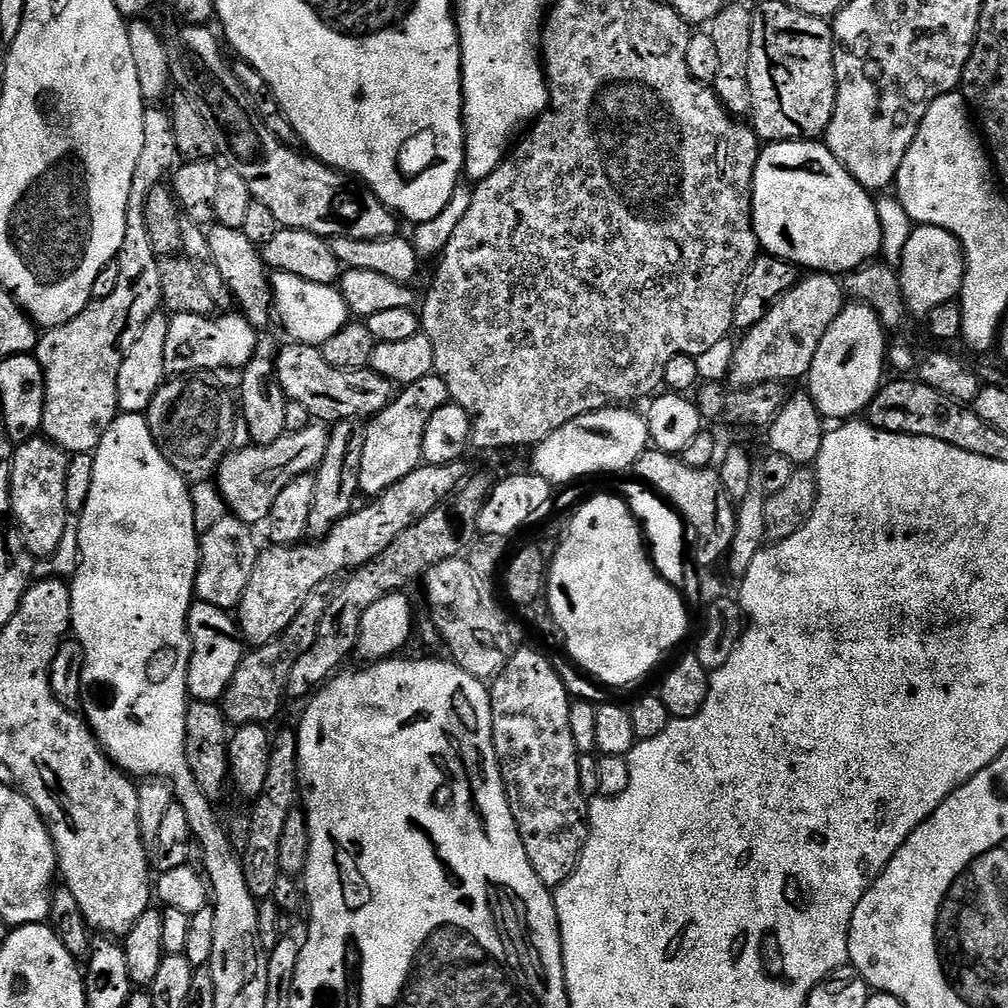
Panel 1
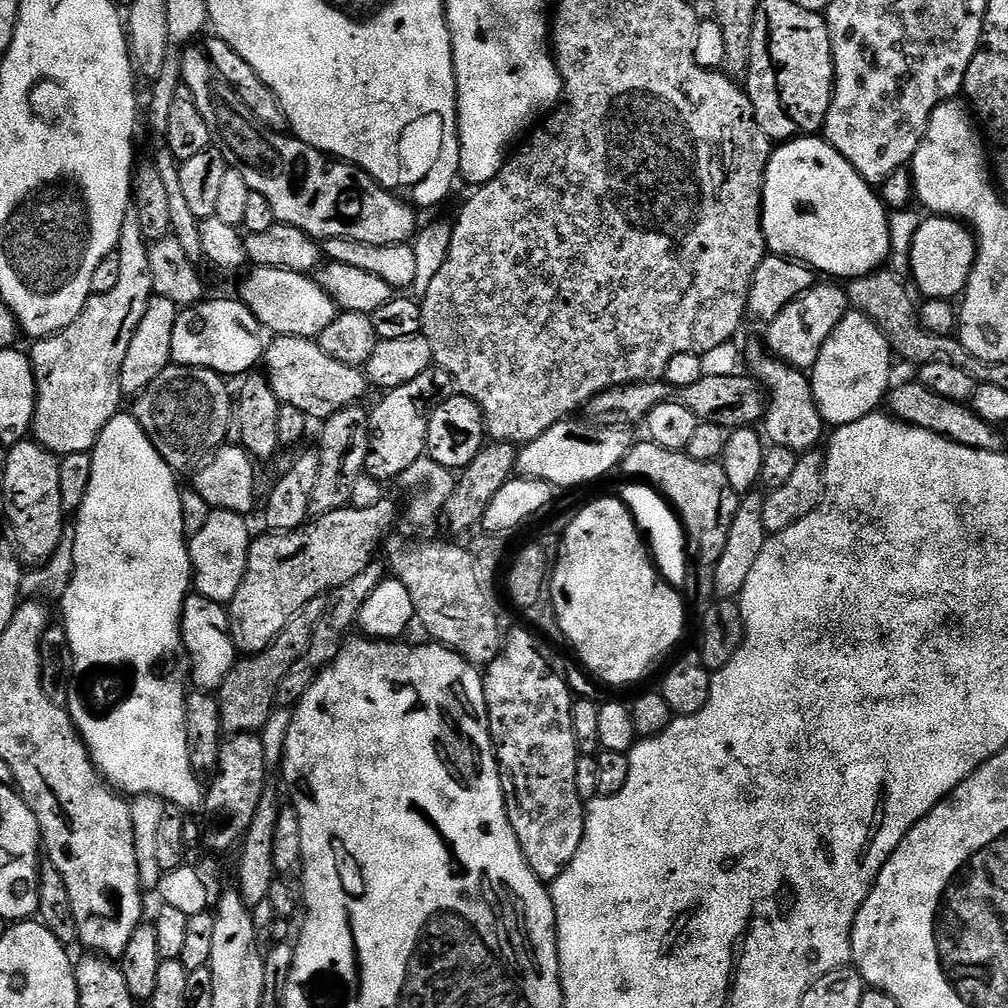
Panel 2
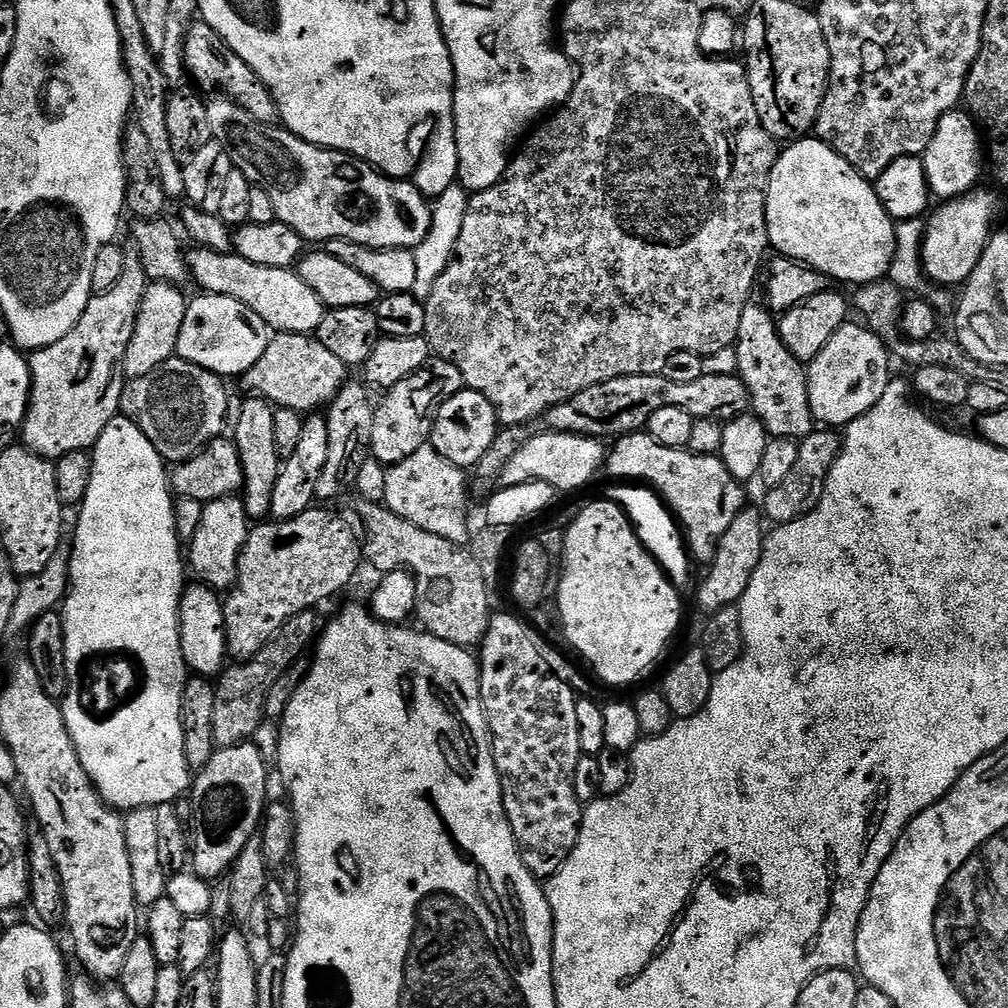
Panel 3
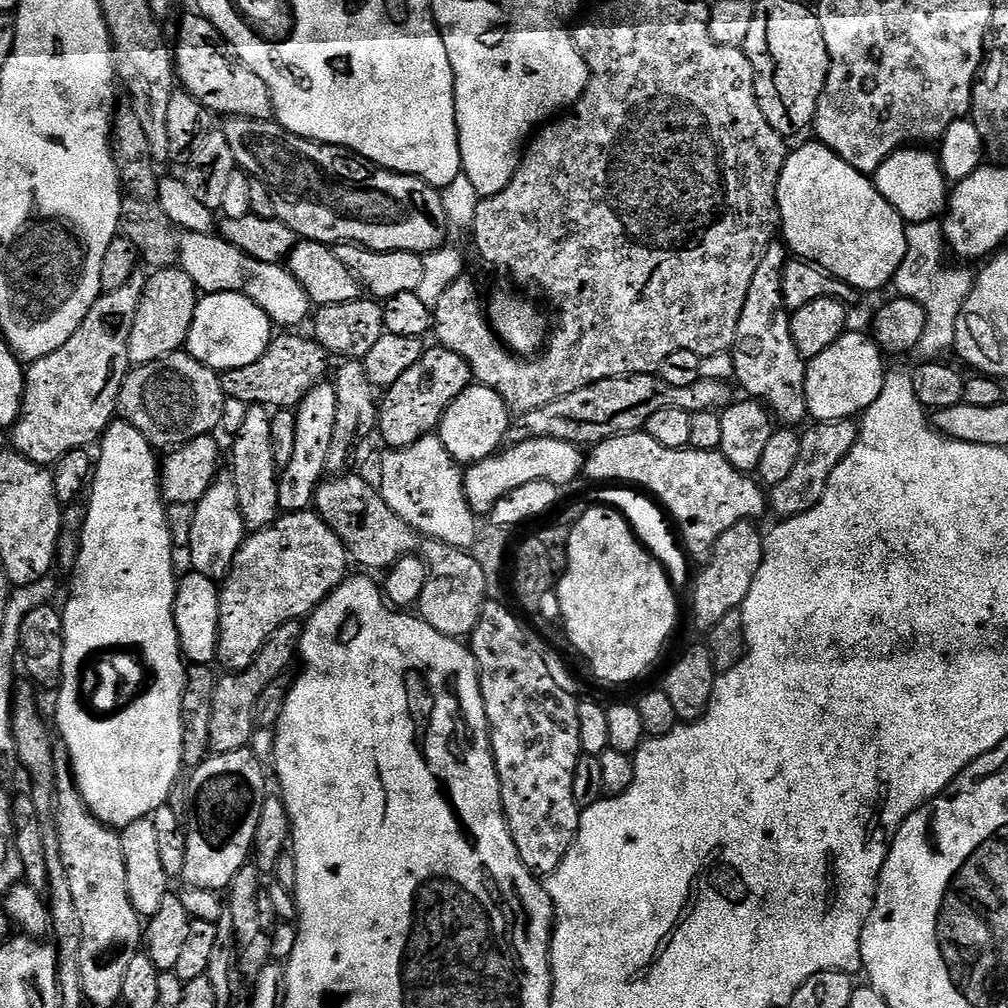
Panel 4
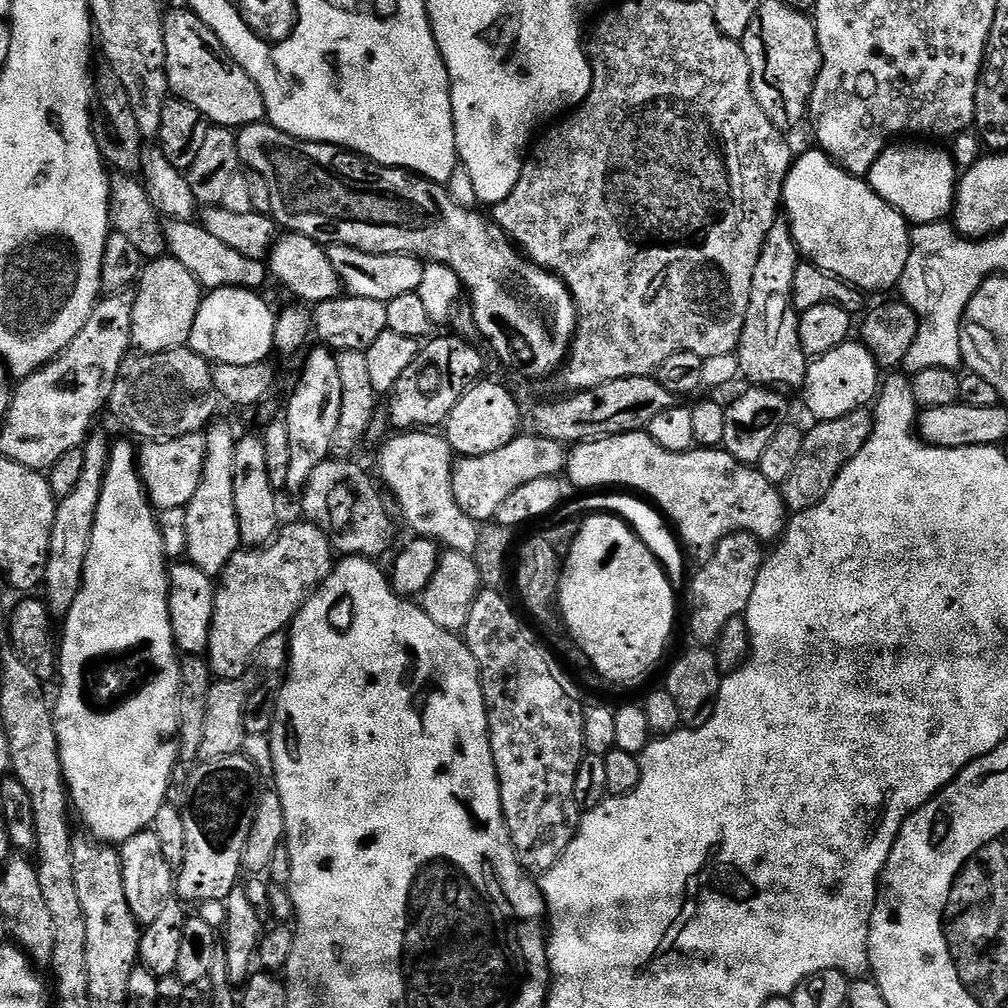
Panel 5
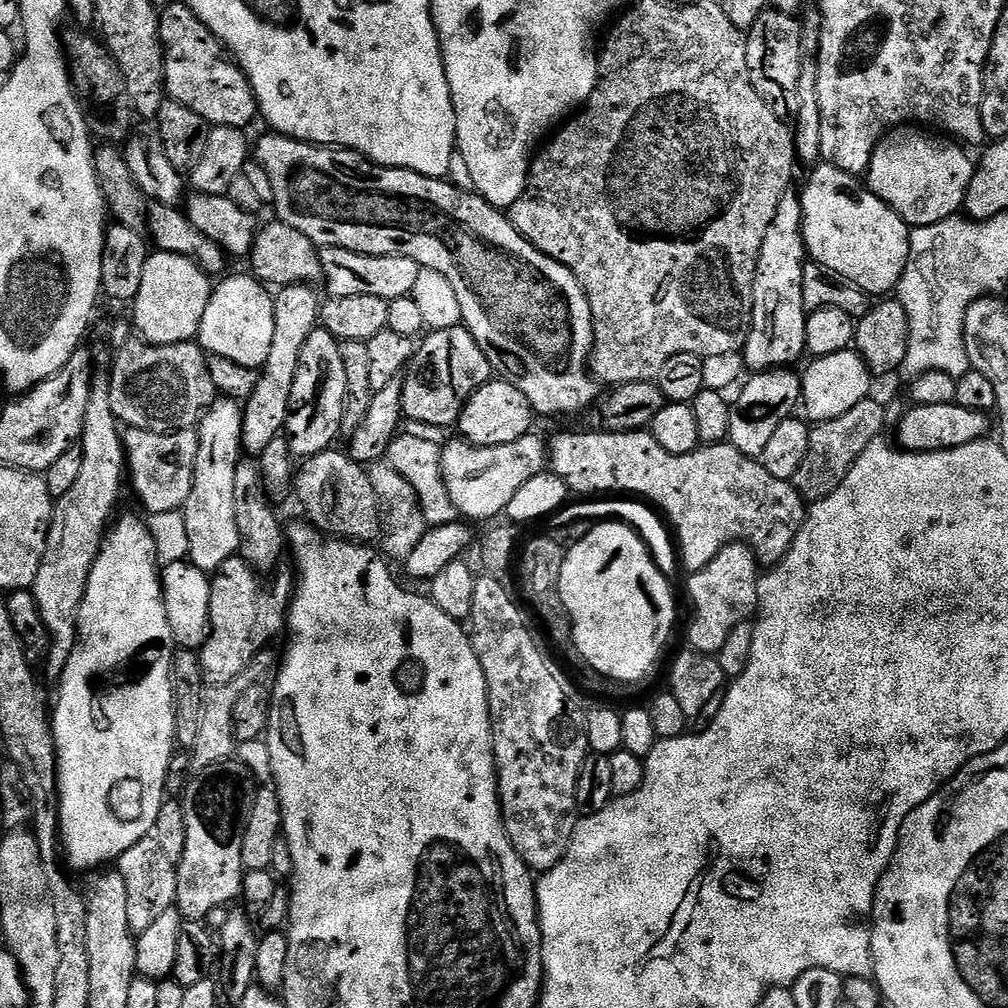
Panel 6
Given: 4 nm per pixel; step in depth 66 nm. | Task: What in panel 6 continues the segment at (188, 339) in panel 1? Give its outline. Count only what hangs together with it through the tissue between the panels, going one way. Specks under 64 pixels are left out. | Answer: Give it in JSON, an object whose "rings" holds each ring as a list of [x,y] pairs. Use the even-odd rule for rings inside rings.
{"rings":[[[251,274],[223,280],[213,287],[206,314],[202,314],[198,343],[205,353],[259,370],[270,354],[270,342],[274,342],[273,293]]]}

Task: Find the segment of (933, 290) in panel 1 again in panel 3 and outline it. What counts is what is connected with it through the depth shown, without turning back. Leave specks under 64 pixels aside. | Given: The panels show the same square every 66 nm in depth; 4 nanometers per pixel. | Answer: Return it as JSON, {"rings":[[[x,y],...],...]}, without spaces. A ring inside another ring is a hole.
{"rings":[[[980,186],[964,196],[945,199],[941,204],[944,205],[936,213],[933,211],[927,217],[928,224],[926,220],[926,229],[922,234],[922,272],[933,285],[963,286],[967,284],[970,274],[974,274],[974,266],[978,266],[988,239],[997,227],[1000,200]]]}

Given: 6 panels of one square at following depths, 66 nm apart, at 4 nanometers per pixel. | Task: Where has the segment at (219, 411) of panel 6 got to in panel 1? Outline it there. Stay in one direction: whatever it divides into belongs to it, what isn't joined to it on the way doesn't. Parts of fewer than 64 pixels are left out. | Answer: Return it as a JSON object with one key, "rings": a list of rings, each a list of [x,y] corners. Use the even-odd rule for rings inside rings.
{"rings":[[[225,514],[222,522],[210,526],[199,537],[200,568],[196,572],[195,599],[201,604],[218,606],[225,610],[239,609],[240,599],[250,582],[250,574],[256,565],[258,547],[251,536],[249,525],[243,524],[231,514]]]}

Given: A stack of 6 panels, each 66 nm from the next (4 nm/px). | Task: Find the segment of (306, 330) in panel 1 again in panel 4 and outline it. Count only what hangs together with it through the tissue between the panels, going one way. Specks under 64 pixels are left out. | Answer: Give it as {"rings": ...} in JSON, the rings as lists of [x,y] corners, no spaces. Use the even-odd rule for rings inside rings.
{"rings":[[[180,232],[178,236],[178,267],[194,282],[194,286],[204,294],[233,292],[250,298],[272,319],[273,325],[284,330],[292,330],[295,324],[309,319],[314,305],[309,300],[306,290],[298,286],[298,282],[288,272],[287,267],[270,262],[258,262],[258,258],[250,258],[238,246],[230,246],[224,237],[207,232]]]}

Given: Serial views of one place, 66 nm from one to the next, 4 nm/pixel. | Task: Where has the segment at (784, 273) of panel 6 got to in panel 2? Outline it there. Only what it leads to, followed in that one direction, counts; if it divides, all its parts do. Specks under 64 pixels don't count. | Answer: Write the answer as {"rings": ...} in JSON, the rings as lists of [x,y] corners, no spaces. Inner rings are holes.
{"rings":[[[756,344],[746,348],[746,368],[759,380],[768,399],[762,421],[762,432],[767,443],[797,454],[813,451],[819,445],[816,443],[825,439],[826,425],[818,410],[818,402],[814,402],[811,379],[801,369],[785,364],[761,345],[760,348]]]}

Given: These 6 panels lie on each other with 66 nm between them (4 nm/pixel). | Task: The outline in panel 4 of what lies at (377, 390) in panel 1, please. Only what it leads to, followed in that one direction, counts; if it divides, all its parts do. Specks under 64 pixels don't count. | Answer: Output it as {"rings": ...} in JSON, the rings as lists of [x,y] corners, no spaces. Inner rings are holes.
{"rings":[[[280,335],[268,345],[268,349],[262,354],[262,358],[258,358],[258,362],[250,362],[250,366],[238,366],[222,373],[220,385],[229,401],[237,400],[240,406],[262,404],[272,410],[292,410],[302,403],[306,394],[310,394],[312,387],[327,377],[324,375],[328,372],[330,356],[315,339],[307,335]]]}

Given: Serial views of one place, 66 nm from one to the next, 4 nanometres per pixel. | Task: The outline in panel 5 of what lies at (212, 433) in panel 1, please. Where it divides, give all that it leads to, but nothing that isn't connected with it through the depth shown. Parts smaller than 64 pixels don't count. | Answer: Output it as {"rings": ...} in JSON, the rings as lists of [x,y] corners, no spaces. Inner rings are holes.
{"rings":[[[187,346],[165,352],[140,352],[127,356],[118,370],[110,401],[110,412],[134,435],[144,436],[140,438],[145,441],[177,440],[179,436],[204,432],[217,419],[216,411],[219,408],[222,408],[222,401],[214,390],[212,364]]]}

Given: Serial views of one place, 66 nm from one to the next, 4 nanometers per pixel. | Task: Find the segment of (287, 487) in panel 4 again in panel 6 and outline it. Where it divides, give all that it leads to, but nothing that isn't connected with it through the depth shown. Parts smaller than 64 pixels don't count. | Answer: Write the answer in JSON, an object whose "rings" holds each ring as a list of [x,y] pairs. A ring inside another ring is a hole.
{"rings":[[[317,326],[306,338],[302,354],[298,358],[298,370],[294,370],[294,386],[290,386],[290,410],[286,437],[293,457],[307,458],[327,452],[333,447],[344,417],[346,368],[342,366],[340,341],[335,340],[325,328]]]}

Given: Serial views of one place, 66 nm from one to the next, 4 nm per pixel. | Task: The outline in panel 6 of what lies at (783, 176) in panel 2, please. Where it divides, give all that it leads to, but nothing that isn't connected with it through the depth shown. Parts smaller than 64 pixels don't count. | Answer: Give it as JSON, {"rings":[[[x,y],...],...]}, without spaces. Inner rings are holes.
{"rings":[[[820,162],[809,172],[812,173],[800,192],[804,246],[809,257],[834,270],[834,274],[842,274],[842,278],[854,282],[873,297],[891,293],[888,291],[899,285],[906,270],[910,226],[889,204],[865,190],[857,177],[838,170],[833,164]]]}

